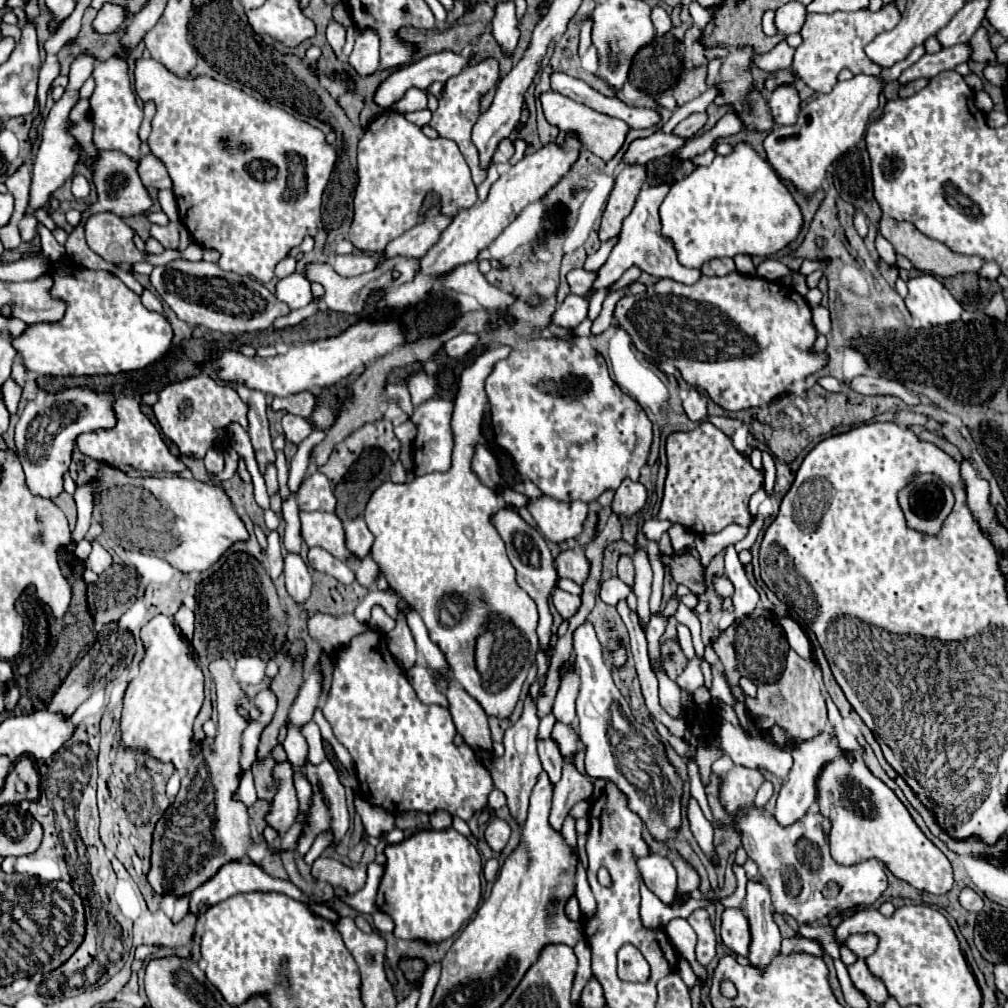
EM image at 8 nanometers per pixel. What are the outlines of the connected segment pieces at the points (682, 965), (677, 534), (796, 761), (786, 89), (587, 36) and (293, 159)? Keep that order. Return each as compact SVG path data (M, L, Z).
M682 957L679 958L677 973L683 979L684 983L687 985L689 989L691 989L694 986L696 977L693 973L690 963Z
M673 525L669 529L669 535L671 535L671 545L673 545L675 553L683 551L687 545L693 545L693 539L695 539L695 535L689 529L685 529L683 525Z
M825 731L813 737L813 741L801 741L801 745L797 745L791 755L793 755L793 767L789 771L787 783L779 791L777 807L773 811L775 819L781 825L791 825L799 821L817 803L817 777L829 761L835 761L839 757L839 741L831 731Z
M791 85L777 87L769 97L769 109L777 125L795 125L799 117L799 95Z
M589 17L589 19L585 19L585 23L583 23L583 27L581 27L581 45L579 45L579 55L585 55L587 47L591 45L591 25L593 25L593 21L591 21L591 17Z
M139 59L135 63L135 89L137 89L137 95L143 101L155 101L155 105L157 105L157 113L153 117L153 131L151 131L151 137L149 137L151 153L157 155L167 165L169 177L173 179L173 193L175 193L177 203L179 203L179 217L187 225L187 229L191 231L195 243L199 247L205 247L205 249L217 249L221 253L219 267L223 271L233 271L233 273L239 273L239 275L253 277L261 283L269 283L273 279L275 265L281 259L287 257L289 249L299 247L307 235L317 233L317 225L321 221L321 197L323 197L323 191L329 183L331 171L333 171L335 161L337 161L335 147L325 141L325 133L321 129L317 129L317 127L313 127L305 121L295 119L293 115L285 113L279 107L271 107L269 103L257 101L255 97L251 97L251 95L247 95L247 93L243 93L243 91L239 91L231 85L215 81L211 77L197 77L197 79L185 77L185 79L181 79L181 77L173 75L171 71L167 71L155 59Z

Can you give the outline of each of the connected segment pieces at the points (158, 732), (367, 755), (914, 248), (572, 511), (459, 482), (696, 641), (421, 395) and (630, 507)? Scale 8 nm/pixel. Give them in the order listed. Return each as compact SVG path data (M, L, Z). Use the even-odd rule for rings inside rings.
M157 615L155 619L151 619L141 629L141 639L147 645L147 653L139 667L139 675L129 683L125 693L121 715L123 743L127 747L142 749L163 763L171 761L177 771L183 771L198 752L210 747L205 745L205 740L196 743L193 735L193 721L203 705L203 673L195 663L189 643L177 635L171 617Z
M367 631L351 639L351 643L339 651L333 685L323 705L323 715L331 723L335 737L349 749L355 759L359 785L365 801L377 807L387 807L389 813L423 811L433 813L443 809L453 817L469 821L475 813L487 807L487 797L493 791L493 781L475 757L473 749L459 749L453 739L457 735L451 713L439 705L425 705L415 695L405 671L395 663L387 649L385 635L379 631Z
M887 215L881 217L881 223L879 223L879 231L881 235L895 247L897 253L905 255L915 269L923 271L923 273L933 273L933 275L939 275L939 277L953 277L953 275L959 275L959 273L977 273L985 261L981 261L981 257L973 257L973 255L961 255L961 253L953 253L947 245L943 245L941 241L935 241L935 239L927 239L927 235L923 235L913 223L909 221L893 221L893 217L887 219Z
M541 497L529 503L529 513L533 515L539 531L545 539L553 543L561 543L577 537L583 531L583 523L587 519L587 503L583 501L557 501L551 497Z
M499 345L491 347L481 353L461 375L459 393L455 397L455 411L453 411L453 435L455 435L455 449L453 449L453 467L447 473L429 473L423 477L415 477L409 483L395 485L383 483L365 507L365 521L375 535L375 543L371 549L373 559L381 565L385 579L391 589L425 621L429 629L429 637L441 647L445 653L451 675L461 687L485 709L487 715L495 715L505 719L513 713L521 687L525 683L527 671L533 665L533 659L539 651L537 641L537 605L535 601L517 585L515 569L507 557L505 543L497 529L491 523L491 517L501 509L501 499L479 483L479 479L471 471L471 457L475 451L475 443L481 437L481 419L487 405L485 381L493 371L493 365L509 355L509 347ZM487 629L495 629L495 651L491 653L491 665L487 671L487 679L481 679L479 671L475 669L475 639L479 633Z
M679 603L679 609L675 611L675 619L691 629L693 645L695 645L695 653L697 653L699 657L703 657L703 649L705 649L705 645L703 645L703 641L701 641L701 629L699 629L699 619L697 619L697 615L695 615L689 607L685 607L683 603Z
M423 371L417 373L417 375L411 375L405 385L407 385L409 393L411 393L411 401L413 401L415 407L421 405L421 403L427 401L427 399L439 399L439 395L437 395L437 391L435 391L435 381L433 381L433 377L425 375Z
M625 479L615 497L613 497L613 513L617 515L625 515L625 517L633 517L635 513L639 513L647 503L647 491L641 483L635 483L635 481L629 481Z

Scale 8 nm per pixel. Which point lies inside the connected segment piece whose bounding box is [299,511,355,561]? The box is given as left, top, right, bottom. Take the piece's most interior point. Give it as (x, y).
(325, 530)

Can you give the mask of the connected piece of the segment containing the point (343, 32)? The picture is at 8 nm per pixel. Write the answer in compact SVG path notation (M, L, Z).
M331 21L327 25L327 41L329 41L329 45L331 45L331 49L333 49L333 53L337 57L341 57L341 49L345 45L345 37L347 37L347 27L339 25L337 21Z

